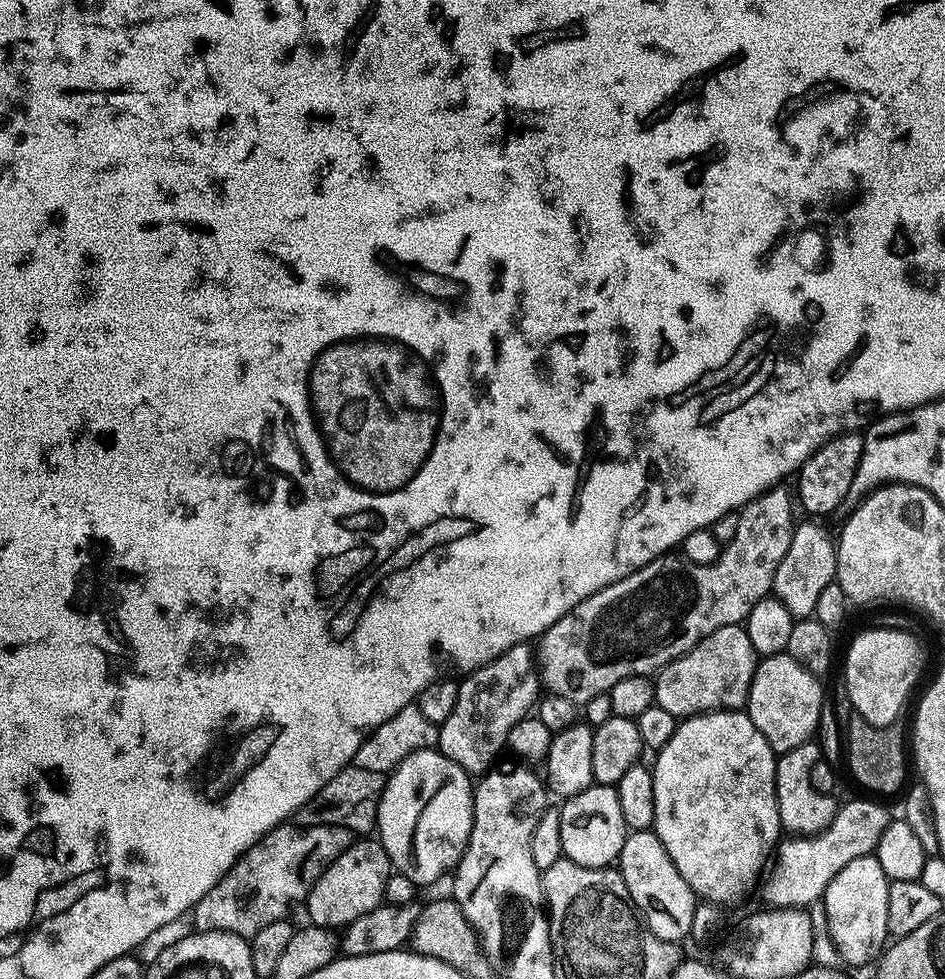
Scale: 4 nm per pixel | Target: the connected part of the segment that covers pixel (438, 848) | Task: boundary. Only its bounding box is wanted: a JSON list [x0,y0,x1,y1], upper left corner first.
[375,749,473,886]

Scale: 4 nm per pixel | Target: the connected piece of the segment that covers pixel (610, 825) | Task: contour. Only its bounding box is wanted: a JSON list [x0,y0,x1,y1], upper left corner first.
[559,783,630,868]

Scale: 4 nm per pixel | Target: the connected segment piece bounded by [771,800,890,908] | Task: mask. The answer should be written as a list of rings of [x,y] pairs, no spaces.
[[[852,800],[849,804],[841,803],[837,807],[834,822],[830,822],[828,829],[820,835],[811,838],[788,838],[788,841],[785,839],[779,845],[778,855],[771,869],[771,872],[773,871],[771,903],[778,908],[815,905],[823,897],[834,874],[838,874],[838,870],[842,870],[846,862],[854,862],[854,858],[871,856],[875,853],[889,823],[890,815],[888,816],[887,810],[882,805],[875,804],[872,800]]]

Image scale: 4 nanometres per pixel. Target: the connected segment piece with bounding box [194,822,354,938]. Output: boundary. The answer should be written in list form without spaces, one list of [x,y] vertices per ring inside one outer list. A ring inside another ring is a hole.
[[[285,822],[278,828],[272,828],[252,849],[244,853],[228,873],[226,873],[201,900],[196,903],[195,927],[202,932],[233,932],[245,938],[251,938],[262,926],[270,926],[270,922],[278,922],[289,915],[288,911],[296,903],[307,901],[314,882],[338,858],[338,854],[346,851],[354,843],[354,833],[340,825],[310,825],[299,827],[295,823]]]

